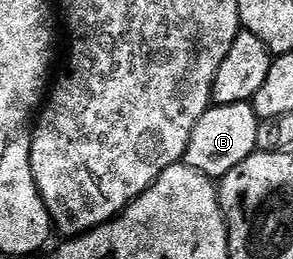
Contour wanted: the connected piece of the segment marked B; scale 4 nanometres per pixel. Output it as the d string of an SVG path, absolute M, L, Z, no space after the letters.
M252 102L210 106L209 110L203 113L203 117L199 117L199 121L192 124L191 130L193 132L190 133L189 139L187 135L187 142L183 147L185 166L209 176L214 181L220 181L227 173L231 173L231 169L235 169L235 165L242 163L247 157L251 157L257 150L258 122L258 117L253 112Z

